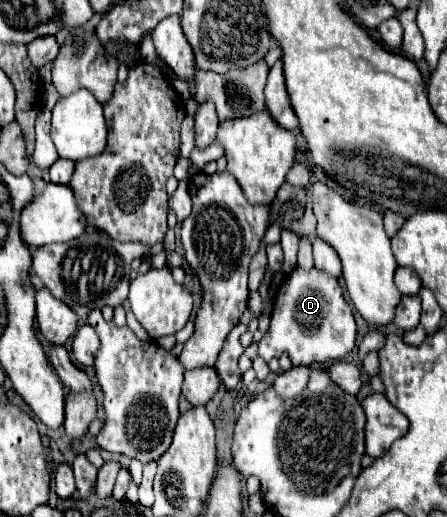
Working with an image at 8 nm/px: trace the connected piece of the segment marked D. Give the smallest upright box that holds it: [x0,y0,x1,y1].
[258,267,356,365]

